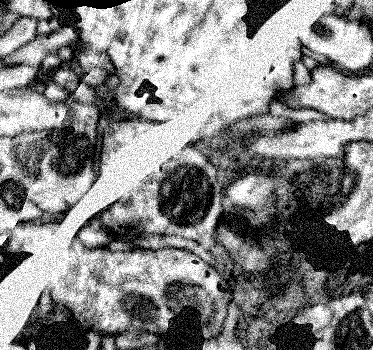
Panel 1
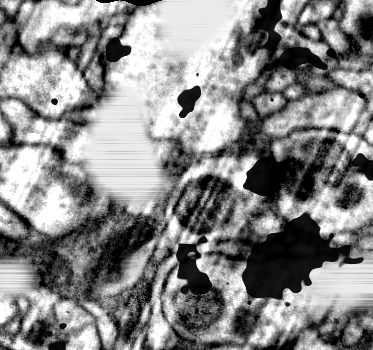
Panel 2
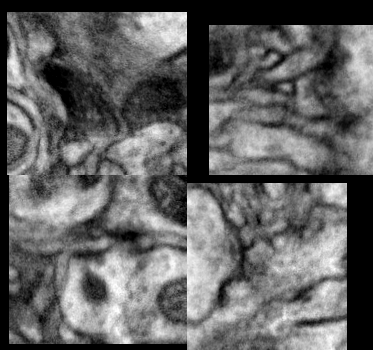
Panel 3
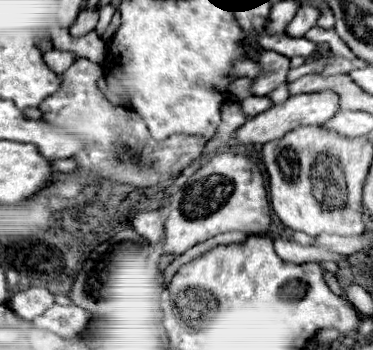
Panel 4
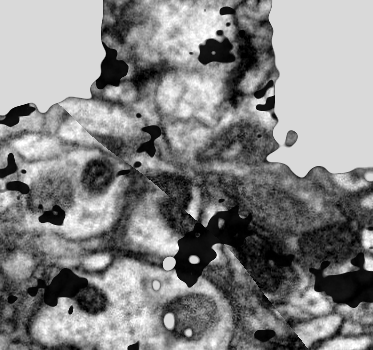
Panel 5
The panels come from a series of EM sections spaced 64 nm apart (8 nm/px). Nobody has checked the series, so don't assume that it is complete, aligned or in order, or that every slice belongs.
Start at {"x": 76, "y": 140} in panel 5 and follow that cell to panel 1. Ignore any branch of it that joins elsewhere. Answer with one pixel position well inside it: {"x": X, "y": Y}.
{"x": 13, "y": 112}

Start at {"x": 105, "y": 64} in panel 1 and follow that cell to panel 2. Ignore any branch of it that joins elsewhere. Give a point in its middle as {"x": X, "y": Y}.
{"x": 253, "y": 89}

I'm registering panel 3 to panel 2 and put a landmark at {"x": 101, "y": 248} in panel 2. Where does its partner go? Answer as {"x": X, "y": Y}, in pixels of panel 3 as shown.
{"x": 88, "y": 86}

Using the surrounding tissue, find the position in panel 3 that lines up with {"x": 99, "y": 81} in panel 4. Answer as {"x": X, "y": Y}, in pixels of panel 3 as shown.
{"x": 247, "y": 264}

